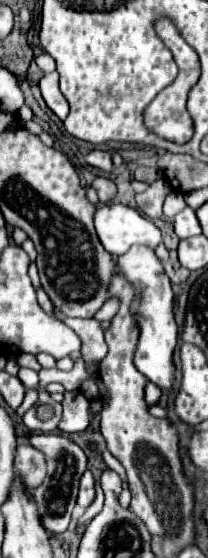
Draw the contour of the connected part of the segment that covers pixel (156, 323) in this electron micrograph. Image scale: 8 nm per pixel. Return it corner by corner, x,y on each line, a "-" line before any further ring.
134,245
128,253
116,257
116,263
118,263
120,273
140,293
138,307
134,307
134,315
136,315
136,323
138,323
142,335
140,335
140,341
138,341
134,365
152,383
156,383
160,389
168,391
174,385
176,367
174,367
172,355
174,355
174,349
176,349
176,343
178,343
178,325
174,321
174,311
172,311
174,293
172,293
172,287
170,287
170,279
162,269
162,261
158,259
158,263
156,263
156,253
146,245

